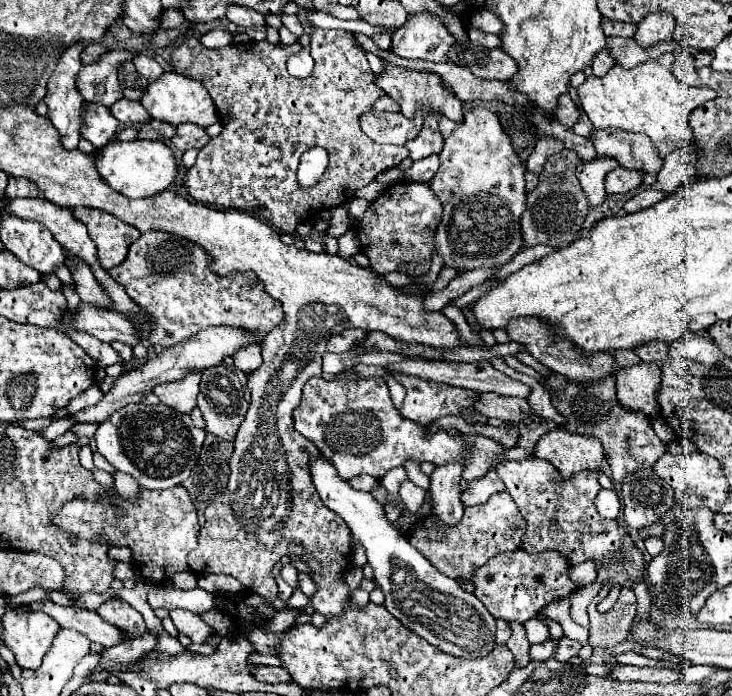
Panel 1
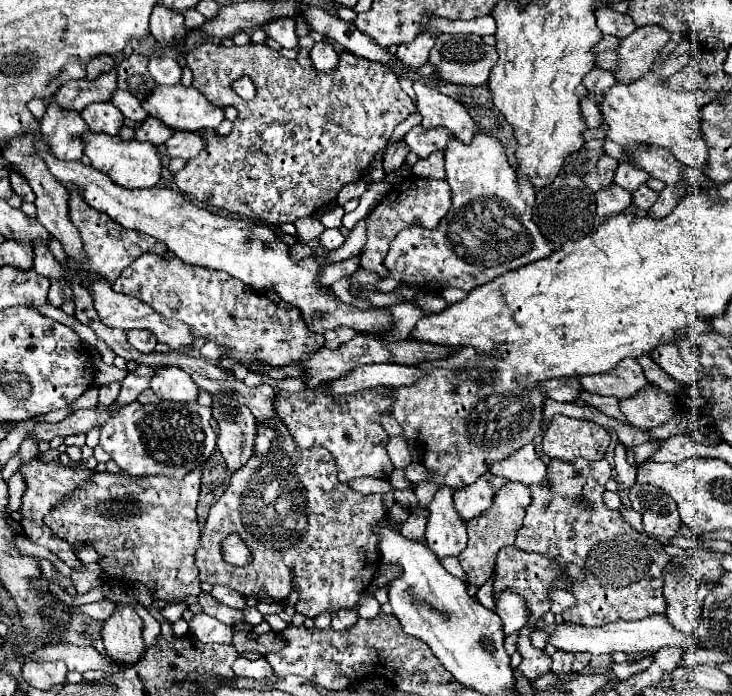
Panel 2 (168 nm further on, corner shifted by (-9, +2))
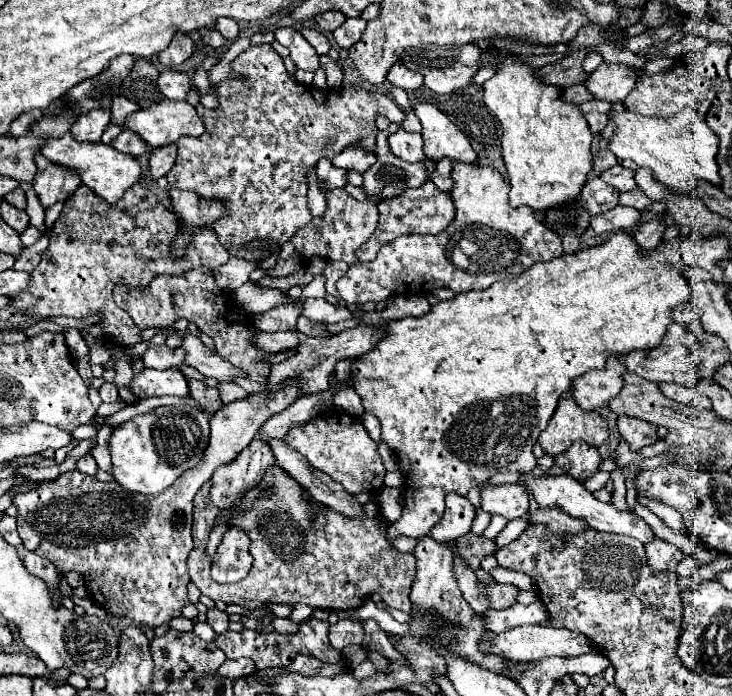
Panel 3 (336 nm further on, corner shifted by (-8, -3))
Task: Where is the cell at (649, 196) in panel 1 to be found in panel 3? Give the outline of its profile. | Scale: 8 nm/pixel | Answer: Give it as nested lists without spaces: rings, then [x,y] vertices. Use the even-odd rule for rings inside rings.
[[[635,189],[635,191],[621,193],[619,203],[621,203],[621,205],[627,205],[627,207],[635,207],[637,211],[645,211],[645,209],[651,205],[651,199],[649,199],[641,189]]]

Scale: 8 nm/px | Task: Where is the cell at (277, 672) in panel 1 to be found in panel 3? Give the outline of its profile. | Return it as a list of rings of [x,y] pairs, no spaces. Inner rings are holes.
[[[237,659],[237,661],[225,661],[221,667],[219,667],[219,675],[227,677],[227,679],[239,679],[239,677],[245,677],[245,675],[253,675],[257,669],[255,669],[255,663],[251,659]]]

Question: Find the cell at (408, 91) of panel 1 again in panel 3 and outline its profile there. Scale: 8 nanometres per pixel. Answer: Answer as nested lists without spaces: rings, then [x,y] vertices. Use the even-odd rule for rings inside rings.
[[[421,101],[415,105],[415,115],[423,125],[423,141],[425,151],[431,161],[439,161],[443,157],[457,159],[463,163],[475,163],[477,155],[473,155],[473,147],[463,131],[459,131],[451,119],[433,103]]]

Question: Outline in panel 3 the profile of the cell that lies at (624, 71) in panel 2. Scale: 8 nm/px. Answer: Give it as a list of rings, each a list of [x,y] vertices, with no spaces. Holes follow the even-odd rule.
[[[603,61],[595,73],[587,79],[585,87],[593,93],[595,99],[605,99],[611,103],[621,103],[637,83],[637,69],[623,63]]]

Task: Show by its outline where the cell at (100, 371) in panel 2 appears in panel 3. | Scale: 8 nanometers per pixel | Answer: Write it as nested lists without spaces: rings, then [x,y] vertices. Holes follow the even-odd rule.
[[[143,369],[139,375],[133,377],[129,389],[137,399],[147,397],[187,397],[189,385],[185,375],[179,369]]]

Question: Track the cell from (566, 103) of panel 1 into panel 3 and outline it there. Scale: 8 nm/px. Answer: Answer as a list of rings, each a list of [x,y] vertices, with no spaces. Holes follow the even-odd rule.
[[[591,99],[591,101],[581,105],[583,117],[587,119],[589,129],[593,133],[601,133],[607,127],[607,123],[609,123],[609,111],[611,109],[613,109],[613,105],[609,101],[599,101],[599,99]]]

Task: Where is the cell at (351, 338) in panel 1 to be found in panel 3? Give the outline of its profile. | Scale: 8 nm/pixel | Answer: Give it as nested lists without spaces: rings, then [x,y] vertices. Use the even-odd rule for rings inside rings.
[[[305,317],[297,319],[297,329],[307,337],[331,337],[331,333],[323,323],[313,323],[313,321],[307,321]]]

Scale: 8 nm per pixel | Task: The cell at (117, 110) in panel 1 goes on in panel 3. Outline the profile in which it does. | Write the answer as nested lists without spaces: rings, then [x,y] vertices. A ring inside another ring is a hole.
[[[121,95],[113,97],[113,103],[111,103],[111,113],[113,113],[111,123],[115,123],[115,125],[123,125],[125,119],[127,119],[127,115],[131,115],[131,113],[137,111],[137,109],[139,109],[137,103],[133,103],[133,101],[129,101],[129,99],[121,97]]]

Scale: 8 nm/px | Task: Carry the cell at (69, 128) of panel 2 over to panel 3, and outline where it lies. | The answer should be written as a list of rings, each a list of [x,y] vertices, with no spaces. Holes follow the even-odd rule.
[[[41,153],[35,155],[35,163],[37,163],[37,175],[33,189],[45,209],[57,201],[65,201],[81,185],[81,177],[77,175],[77,171],[59,167],[47,161],[47,157],[43,157]]]

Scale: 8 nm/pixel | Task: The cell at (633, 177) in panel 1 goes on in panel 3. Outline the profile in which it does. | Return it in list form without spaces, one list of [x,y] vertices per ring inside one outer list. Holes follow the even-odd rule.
[[[615,165],[615,167],[607,169],[607,173],[601,173],[601,179],[603,179],[605,183],[613,185],[619,193],[637,189],[635,171],[633,171],[633,169],[625,169],[625,167],[621,167],[621,165]]]

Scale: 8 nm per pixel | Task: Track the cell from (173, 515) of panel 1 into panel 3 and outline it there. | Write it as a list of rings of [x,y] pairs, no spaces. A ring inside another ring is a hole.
[[[289,377],[277,391],[261,391],[261,393],[251,393],[245,399],[231,401],[223,405],[211,421],[211,439],[209,445],[203,453],[203,459],[191,469],[185,471],[167,491],[159,495],[141,495],[141,493],[131,493],[123,487],[119,487],[117,481],[101,483],[91,475],[85,475],[81,471],[67,471],[59,475],[55,481],[41,483],[35,491],[21,493],[13,499],[13,503],[19,509],[17,515],[17,531],[19,537],[23,539],[25,547],[37,555],[47,557],[57,569],[63,573],[67,571],[77,571],[83,575],[87,589],[91,591],[91,597],[95,603],[105,607],[109,615],[115,617],[125,617],[119,623],[109,619],[109,625],[115,631],[121,631],[125,625],[141,625],[147,623],[151,627],[159,627],[163,623],[171,623],[171,619],[181,615],[181,609],[189,605],[187,597],[187,585],[189,585],[189,575],[187,575],[187,557],[189,551],[193,549],[193,539],[191,539],[191,521],[193,521],[193,497],[199,491],[203,483],[207,483],[213,475],[213,471],[235,459],[235,455],[251,443],[259,427],[275,413],[287,409],[295,399],[303,395],[301,391],[301,379],[299,377]]]

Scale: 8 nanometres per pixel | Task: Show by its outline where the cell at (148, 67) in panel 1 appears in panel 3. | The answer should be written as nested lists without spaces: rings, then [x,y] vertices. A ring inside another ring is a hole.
[[[175,69],[161,71],[157,85],[167,99],[185,99],[187,91],[193,87],[187,73],[181,73],[181,71],[175,71]]]

